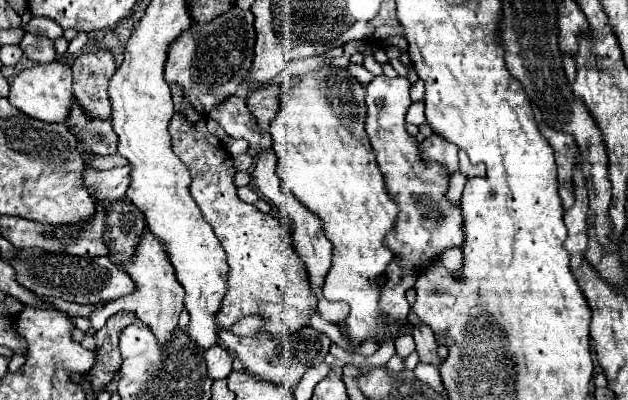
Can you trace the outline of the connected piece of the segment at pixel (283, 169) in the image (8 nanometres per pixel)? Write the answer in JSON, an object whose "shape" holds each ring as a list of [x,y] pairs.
{"shape":[[[321,68],[319,72],[309,72],[297,76],[293,82],[283,84],[281,110],[271,122],[269,134],[273,138],[273,150],[277,154],[277,172],[281,184],[297,196],[311,212],[321,216],[327,238],[333,244],[333,266],[327,274],[323,294],[329,300],[343,300],[349,304],[349,316],[345,318],[343,330],[347,338],[355,344],[379,338],[383,332],[391,330],[387,316],[379,308],[381,298],[381,278],[385,268],[395,258],[385,246],[385,236],[395,228],[399,206],[387,194],[385,178],[377,166],[373,148],[365,134],[365,88],[339,68]]]}

